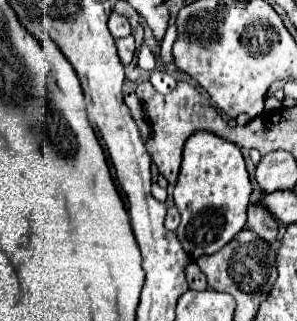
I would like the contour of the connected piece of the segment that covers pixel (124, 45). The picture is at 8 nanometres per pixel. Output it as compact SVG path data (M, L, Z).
M128 35L124 39L116 39L116 47L118 47L118 55L120 55L120 61L124 65L128 65L134 57L134 37Z

